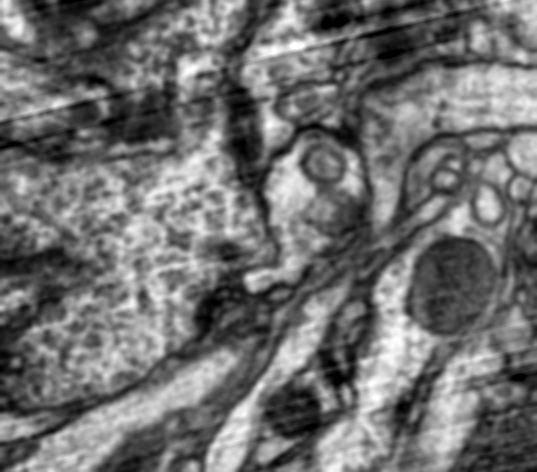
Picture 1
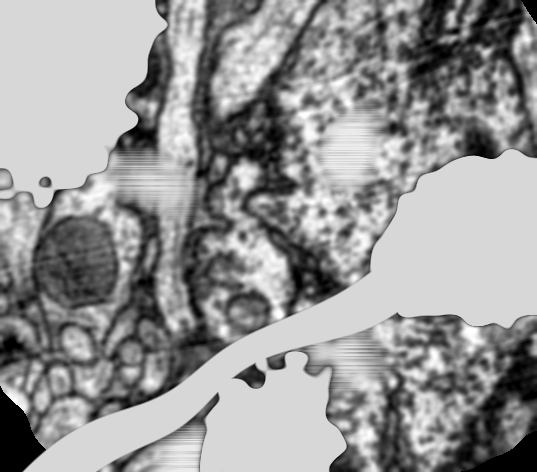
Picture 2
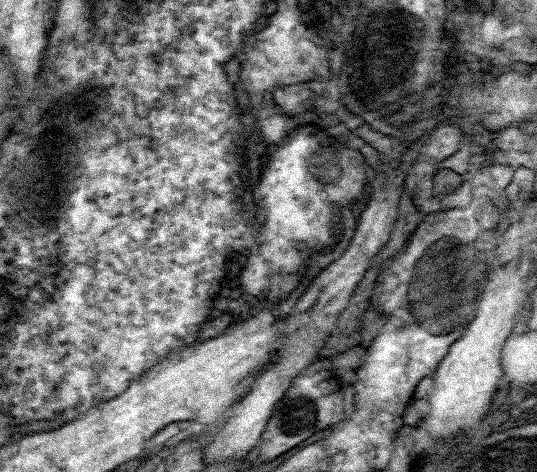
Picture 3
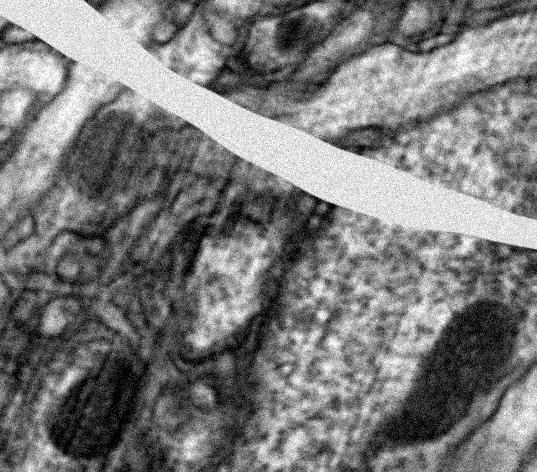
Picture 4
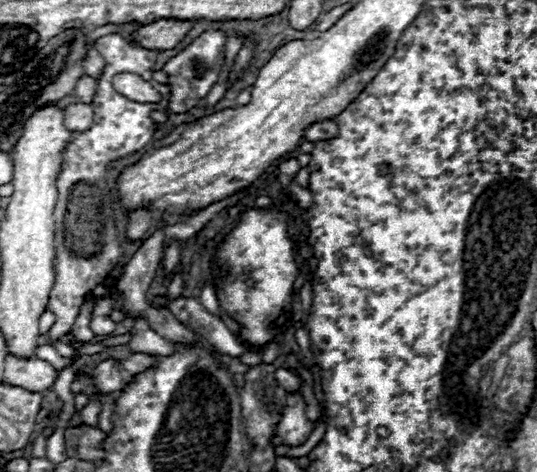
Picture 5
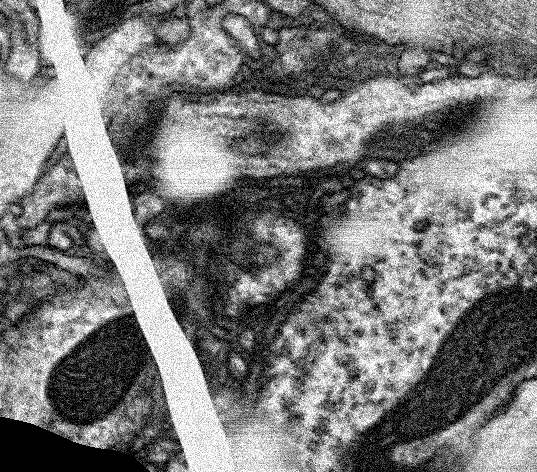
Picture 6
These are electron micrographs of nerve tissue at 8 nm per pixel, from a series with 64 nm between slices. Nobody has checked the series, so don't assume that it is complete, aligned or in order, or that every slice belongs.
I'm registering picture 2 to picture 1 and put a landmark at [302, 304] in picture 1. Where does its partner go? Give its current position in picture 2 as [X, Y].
[193, 170]

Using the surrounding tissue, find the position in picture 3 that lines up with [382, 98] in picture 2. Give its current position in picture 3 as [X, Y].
[102, 283]

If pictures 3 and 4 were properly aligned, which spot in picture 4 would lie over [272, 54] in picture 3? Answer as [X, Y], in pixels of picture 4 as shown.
[204, 440]

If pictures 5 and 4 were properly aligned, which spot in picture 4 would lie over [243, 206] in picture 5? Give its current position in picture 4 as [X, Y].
[249, 222]

